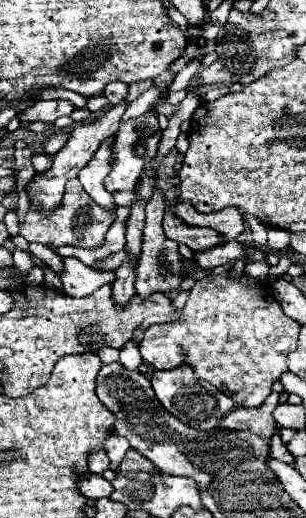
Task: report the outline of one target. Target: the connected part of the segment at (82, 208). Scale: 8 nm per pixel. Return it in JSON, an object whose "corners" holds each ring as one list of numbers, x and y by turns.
{"corners":[[79,180,69,182,69,186,65,186,65,198,61,202,61,206,49,216,49,218,41,218,39,214,35,214,33,210,27,212,25,216,25,224,21,226,19,234,27,240,27,242,39,242,51,248,59,248,59,246,77,246,77,248,99,248,105,240,105,234,109,230,109,226,115,220,115,212,103,210,101,206,97,206,91,196,83,190]]}

